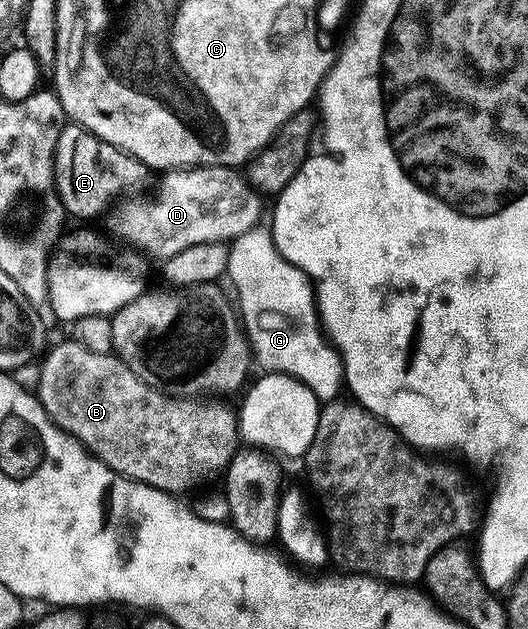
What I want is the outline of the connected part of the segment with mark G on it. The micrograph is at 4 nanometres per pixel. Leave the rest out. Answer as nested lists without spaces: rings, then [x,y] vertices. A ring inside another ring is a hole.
[[[267,226],[251,227],[246,233],[231,240],[228,249],[227,278],[232,278],[232,287],[236,290],[235,302],[238,304],[238,315],[248,336],[250,350],[255,362],[264,366],[268,373],[289,375],[302,381],[321,401],[332,401],[342,391],[344,365],[340,362],[340,353],[326,338],[322,330],[320,316],[316,305],[313,284],[302,269],[280,256],[272,244],[272,232]]]

